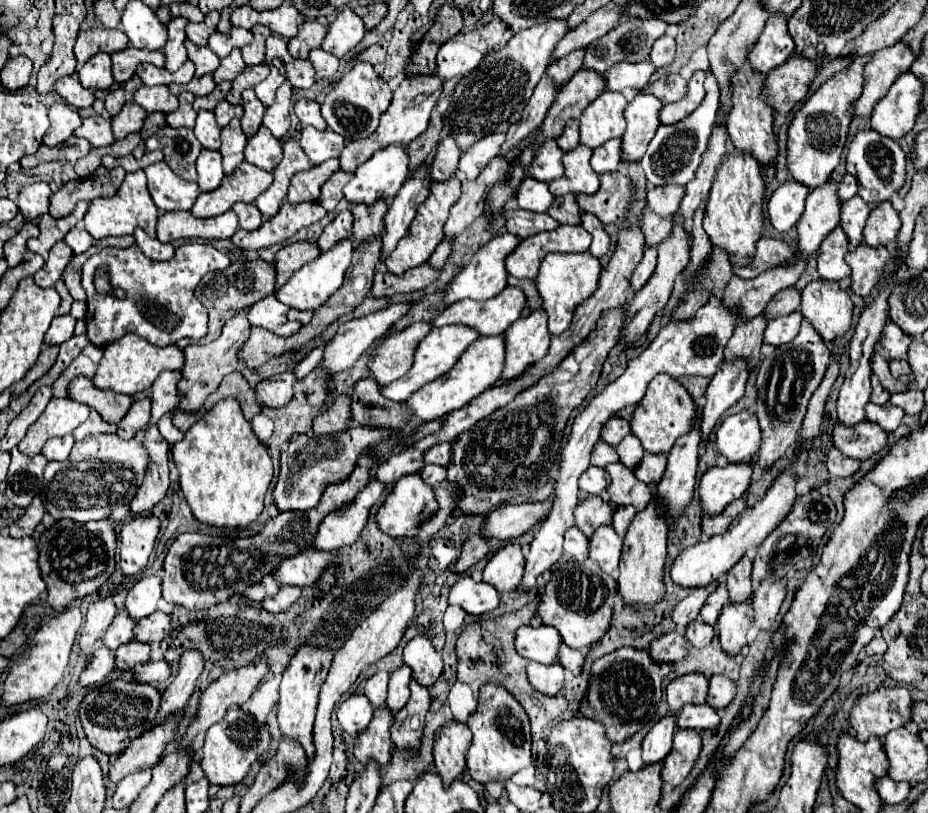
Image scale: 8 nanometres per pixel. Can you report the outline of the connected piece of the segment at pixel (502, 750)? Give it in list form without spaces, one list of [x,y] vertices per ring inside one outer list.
[[[487,685],[479,693],[477,711],[467,719],[473,733],[471,747],[467,751],[469,775],[479,783],[509,781],[517,771],[531,765],[531,727],[523,707],[515,703],[513,695],[507,695],[503,687]]]

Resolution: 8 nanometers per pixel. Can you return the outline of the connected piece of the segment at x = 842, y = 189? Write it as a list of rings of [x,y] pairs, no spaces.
[[[847,173],[847,175],[841,179],[841,183],[839,183],[839,199],[841,199],[841,201],[847,201],[847,199],[851,199],[851,197],[855,197],[855,195],[857,195],[857,179]]]

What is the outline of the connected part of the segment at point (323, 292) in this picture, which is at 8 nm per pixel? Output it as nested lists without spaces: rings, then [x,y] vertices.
[[[343,239],[339,241],[335,247],[331,247],[329,251],[321,253],[319,259],[313,259],[311,263],[303,265],[299,271],[295,271],[295,275],[281,287],[275,291],[275,297],[281,303],[287,303],[289,307],[295,307],[299,311],[303,309],[317,309],[321,307],[341,285],[345,279],[345,271],[351,265],[351,253],[353,253],[353,245],[351,239]]]

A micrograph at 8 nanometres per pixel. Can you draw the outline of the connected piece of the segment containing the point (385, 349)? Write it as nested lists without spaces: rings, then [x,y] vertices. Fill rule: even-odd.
[[[411,323],[403,331],[389,333],[371,353],[369,371],[379,385],[403,377],[411,369],[411,359],[419,339],[431,331],[429,323]]]

